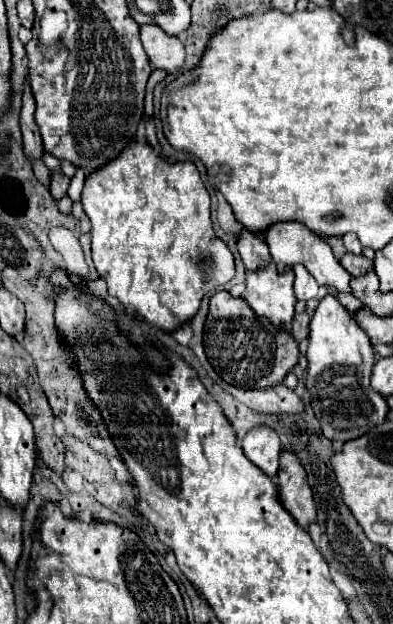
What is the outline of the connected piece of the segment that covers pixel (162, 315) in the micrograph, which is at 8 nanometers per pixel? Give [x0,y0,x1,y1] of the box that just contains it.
[81,139,235,331]

